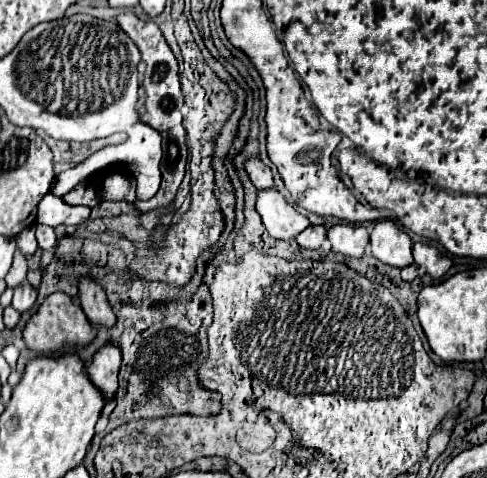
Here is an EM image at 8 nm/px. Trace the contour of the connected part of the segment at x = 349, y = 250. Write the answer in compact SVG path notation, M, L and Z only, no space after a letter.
M353 224L331 226L327 232L327 238L329 238L335 254L343 254L343 256L351 256L351 258L361 258L369 244L367 228L353 226Z

